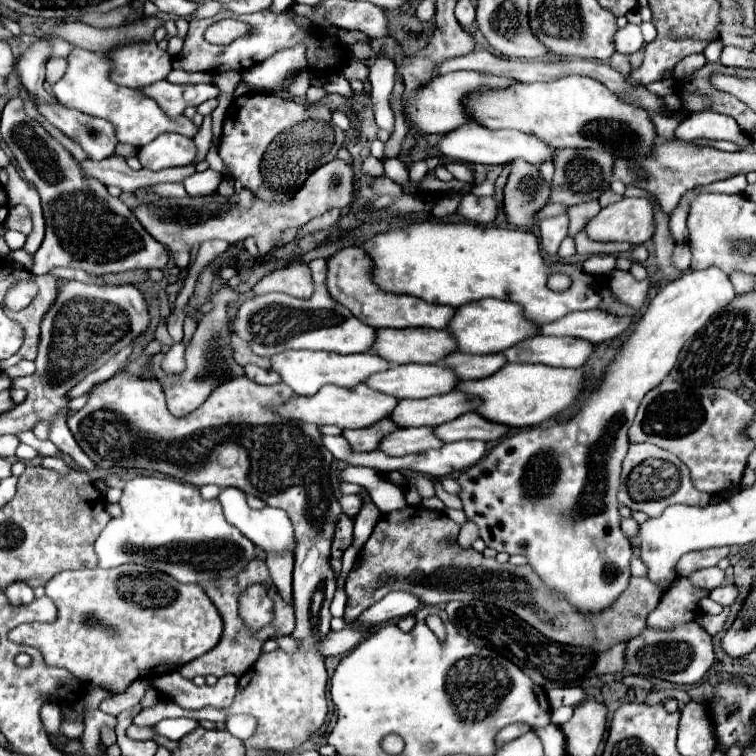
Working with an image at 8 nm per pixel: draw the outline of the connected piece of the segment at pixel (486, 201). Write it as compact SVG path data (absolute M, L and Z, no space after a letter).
M468 193L462 197L458 213L470 223L492 223L498 213L498 203L494 197L476 197Z

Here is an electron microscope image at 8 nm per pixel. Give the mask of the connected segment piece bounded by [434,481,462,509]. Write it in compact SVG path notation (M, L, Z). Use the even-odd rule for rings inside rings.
M434 481L434 485L436 485L436 497L440 497L446 507L450 507L450 509L462 509L462 503L460 503L460 499L456 495L446 493L438 481Z

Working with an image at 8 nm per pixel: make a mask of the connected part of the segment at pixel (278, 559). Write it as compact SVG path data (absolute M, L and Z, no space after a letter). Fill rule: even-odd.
M268 553L266 557L272 585L284 601L292 601L292 567L294 557L290 553Z

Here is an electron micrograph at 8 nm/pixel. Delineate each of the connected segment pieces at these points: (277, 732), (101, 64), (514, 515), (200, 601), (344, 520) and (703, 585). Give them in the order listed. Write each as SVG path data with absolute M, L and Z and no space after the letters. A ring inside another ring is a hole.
M272 651L264 653L258 657L258 661L250 667L248 673L242 675L238 681L238 693L236 699L230 707L218 709L218 707L202 707L198 711L194 709L184 709L176 705L174 701L160 701L150 709L142 709L136 717L134 723L142 727L152 727L162 719L168 717L188 717L196 721L214 721L214 723L226 723L230 715L244 713L244 715L254 715L258 719L256 735L246 741L248 747L254 749L264 749L264 751L278 751L278 753L288 753L296 747L300 747L310 735L314 735L328 713L328 703L326 703L326 667L298 667L298 655L284 655L282 651Z
M72 49L66 59L68 59L68 69L66 69L64 77L52 87L56 99L66 107L84 111L86 115L100 117L100 119L106 119L108 123L112 123L116 129L116 139L120 143L142 147L142 145L154 141L162 133L180 133L186 137L196 137L196 133L200 131L200 127L194 125L188 117L178 115L176 119L172 119L160 109L160 105L154 99L144 97L136 89L128 89L128 87L120 87L120 85L112 83L108 79L110 63L106 61L104 55L84 51L84 49Z
M718 267L688 271L664 285L648 303L644 315L634 323L630 337L622 345L622 355L618 353L608 363L600 387L584 397L582 407L568 421L552 427L518 429L518 433L504 437L476 465L458 473L456 481L462 487L458 497L464 503L466 517L478 525L482 541L496 551L506 551L508 555L526 555L528 563L544 583L554 591L560 591L580 611L592 613L608 607L608 603L624 591L630 579L628 565L632 547L628 537L620 531L616 493L620 485L620 465L630 445L628 429L634 421L636 409L644 395L660 385L660 381L670 373L682 345L700 331L720 307L728 305L732 297L736 297L734 287L728 275Z
M120 565L110 571L102 569L78 569L60 571L46 585L46 597L50 597L58 609L54 623L28 623L10 631L8 639L22 645L40 649L48 665L68 669L80 679L88 691L102 687L110 693L122 693L136 679L156 679L182 665L198 659L214 649L222 637L224 621L216 605L204 593L200 585L184 585L170 575L152 567Z
M340 515L340 525L336 527L336 535L332 541L332 557L342 557L344 549L352 543L352 519Z
M710 567L710 569L702 569L702 571L696 571L688 577L688 581L698 587L698 589L706 589L706 591L712 591L716 587L722 585L724 581L724 571L720 571L718 567Z

